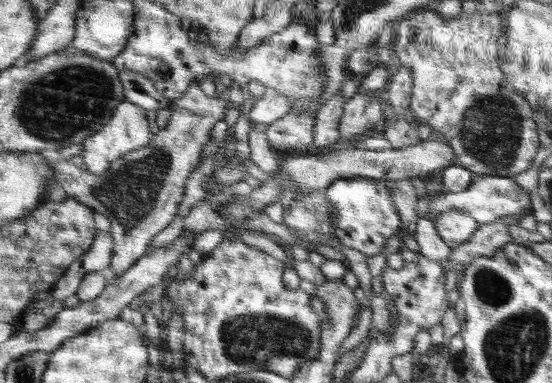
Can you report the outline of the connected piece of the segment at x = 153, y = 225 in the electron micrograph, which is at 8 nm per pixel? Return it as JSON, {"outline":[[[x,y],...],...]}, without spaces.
{"outline":[[[192,82],[188,90],[180,99],[174,101],[172,113],[164,130],[153,135],[148,146],[144,146],[122,155],[100,176],[82,170],[75,164],[66,162],[49,162],[54,170],[54,179],[64,188],[64,191],[76,201],[86,205],[93,212],[104,215],[111,224],[110,236],[112,237],[112,254],[110,266],[107,267],[109,281],[121,277],[128,269],[137,263],[146,253],[150,251],[151,240],[158,236],[175,219],[178,213],[178,206],[184,197],[184,183],[190,173],[197,167],[202,146],[209,145],[214,124],[224,119],[227,113],[230,99],[227,95],[223,97],[209,97],[200,89],[197,82]]]}

